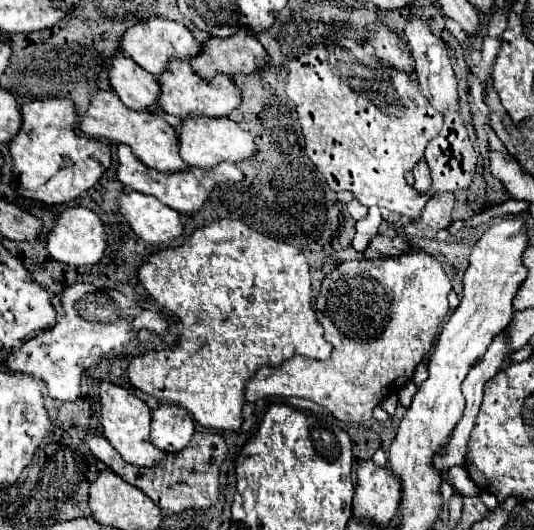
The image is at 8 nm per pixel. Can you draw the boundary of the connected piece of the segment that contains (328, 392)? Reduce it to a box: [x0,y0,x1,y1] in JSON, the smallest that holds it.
[246,249,452,425]

